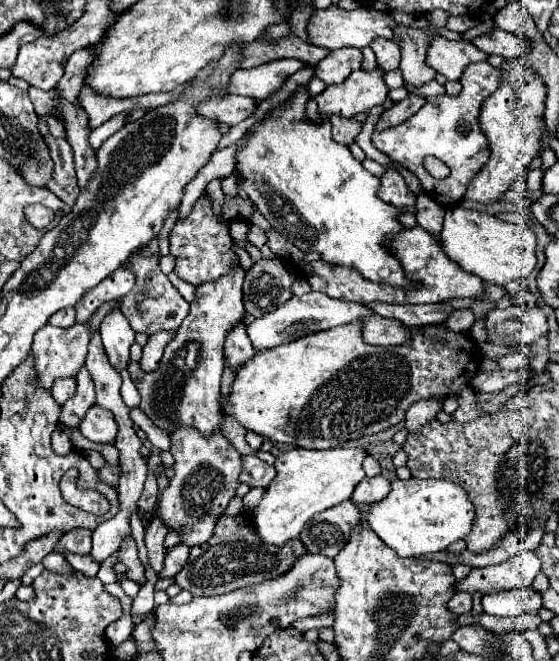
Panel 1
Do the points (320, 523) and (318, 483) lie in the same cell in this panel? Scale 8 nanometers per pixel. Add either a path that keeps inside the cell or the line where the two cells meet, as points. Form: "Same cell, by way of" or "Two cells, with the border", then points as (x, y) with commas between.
Two cells, with the border (299, 537), (305, 524), (315, 514), (324, 513), (325, 510), (333, 509), (333, 506), (341, 505), (341, 502), (351, 499)

